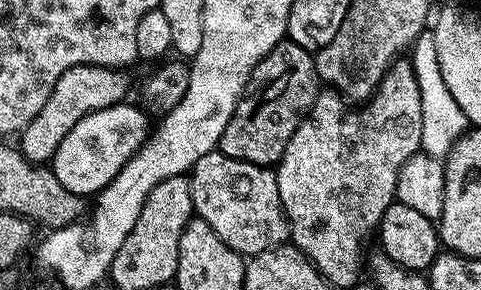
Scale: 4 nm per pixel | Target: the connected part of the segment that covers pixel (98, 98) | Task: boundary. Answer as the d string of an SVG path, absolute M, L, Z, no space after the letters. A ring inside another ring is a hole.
M79 65L67 69L59 81L55 81L55 89L51 89L51 97L47 97L43 109L31 117L31 121L19 133L19 150L22 155L31 163L45 165L50 162L59 149L59 141L83 121L91 113L99 109L114 107L115 104L122 102L129 91L129 79L124 70L116 67L92 67L91 65Z

